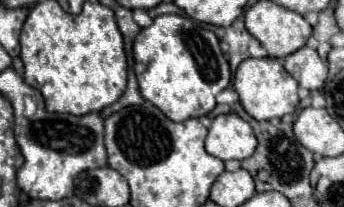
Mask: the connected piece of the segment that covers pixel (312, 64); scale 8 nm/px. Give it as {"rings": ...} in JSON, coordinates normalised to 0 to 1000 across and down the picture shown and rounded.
{"rings":[[[890,217],[826,275],[820,314],[866,391],[872,420],[901,440],[936,430],[953,362],[953,314],[930,285],[930,266],[913,237]]]}

